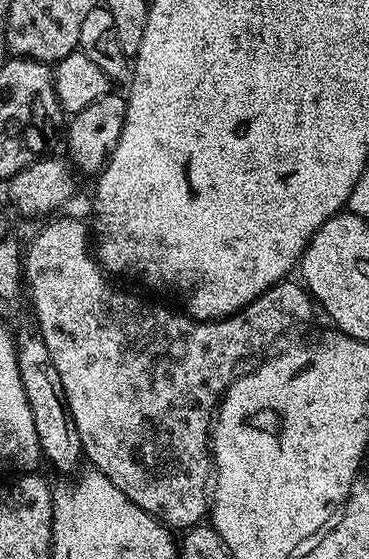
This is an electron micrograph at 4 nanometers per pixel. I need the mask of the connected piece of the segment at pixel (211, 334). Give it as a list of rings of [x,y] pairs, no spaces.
[[[59,217],[53,223],[48,223],[32,239],[32,244],[26,247],[26,262],[23,264],[24,279],[27,290],[32,291],[32,307],[36,310],[35,326],[40,328],[42,341],[46,341],[46,349],[50,349],[50,361],[54,361],[54,369],[58,369],[58,378],[62,380],[62,389],[66,393],[68,412],[72,414],[74,425],[78,429],[80,449],[85,460],[88,459],[93,468],[101,471],[138,509],[150,513],[159,519],[169,529],[189,529],[195,527],[209,514],[210,511],[210,476],[214,471],[214,464],[210,454],[210,432],[214,422],[216,409],[224,392],[238,374],[239,365],[243,359],[256,355],[267,343],[272,343],[283,331],[291,329],[295,323],[304,323],[312,315],[314,300],[299,282],[281,281],[275,283],[266,293],[259,295],[250,305],[246,305],[233,315],[224,319],[194,319],[183,310],[171,311],[160,303],[151,303],[148,299],[139,299],[128,291],[115,291],[112,288],[113,280],[109,278],[103,267],[100,266],[93,248],[90,246],[90,231],[83,219],[69,219]]]

